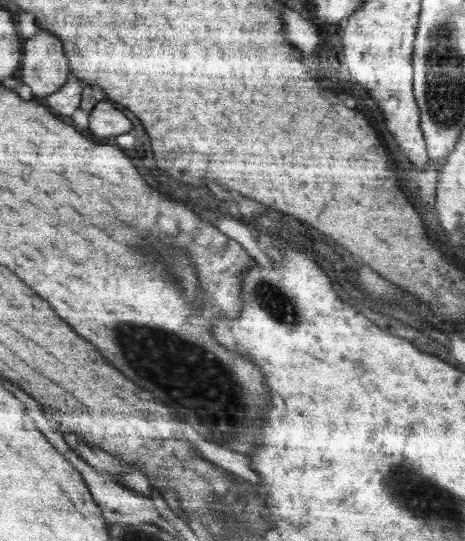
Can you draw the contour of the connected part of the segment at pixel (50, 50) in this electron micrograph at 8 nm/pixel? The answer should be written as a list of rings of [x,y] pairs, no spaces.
[[[41,32],[27,42],[21,59],[21,78],[33,95],[48,97],[67,83],[69,60],[63,56],[63,44],[55,36]]]

